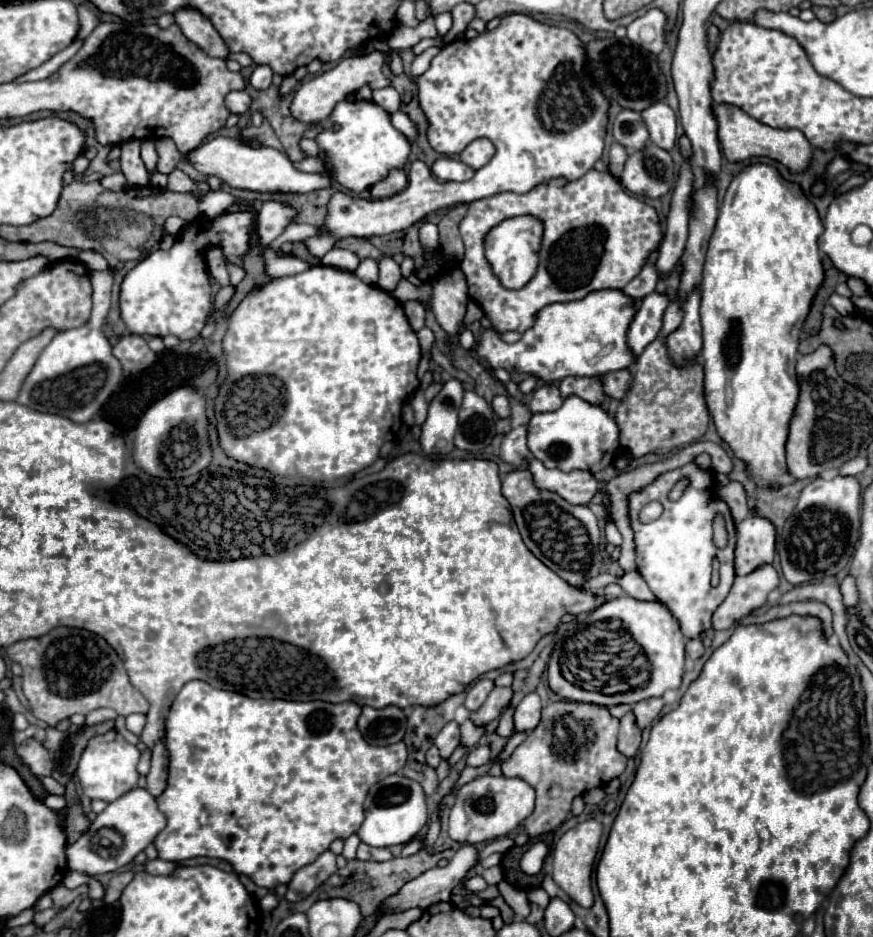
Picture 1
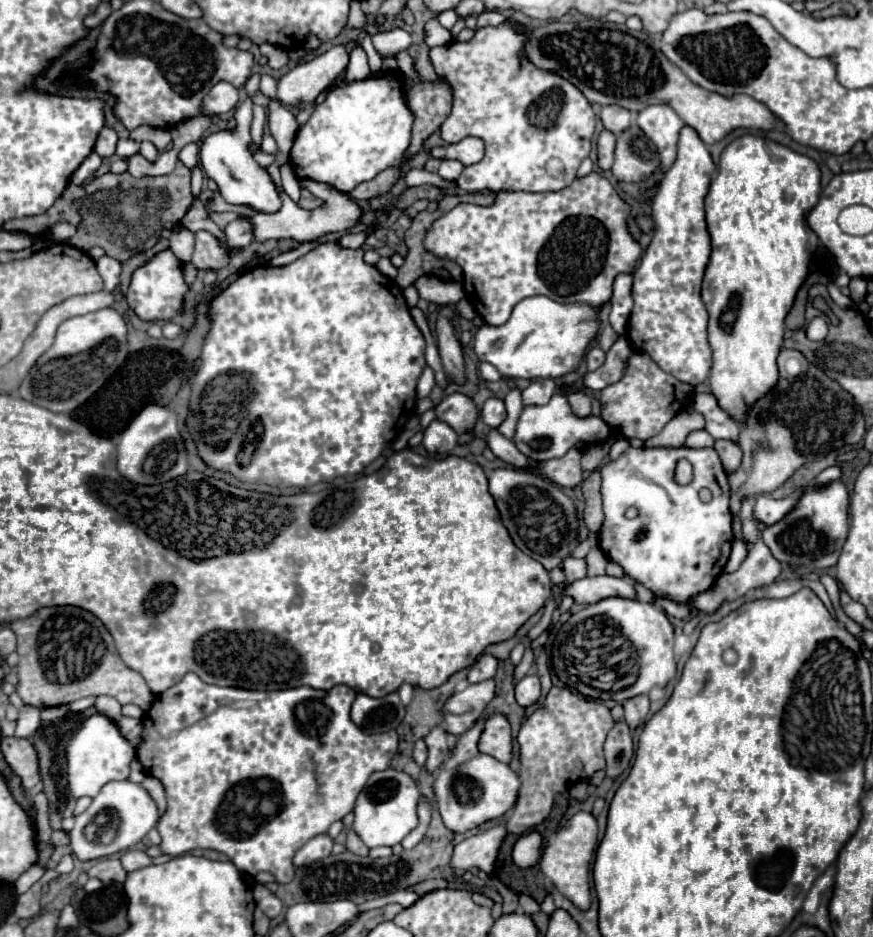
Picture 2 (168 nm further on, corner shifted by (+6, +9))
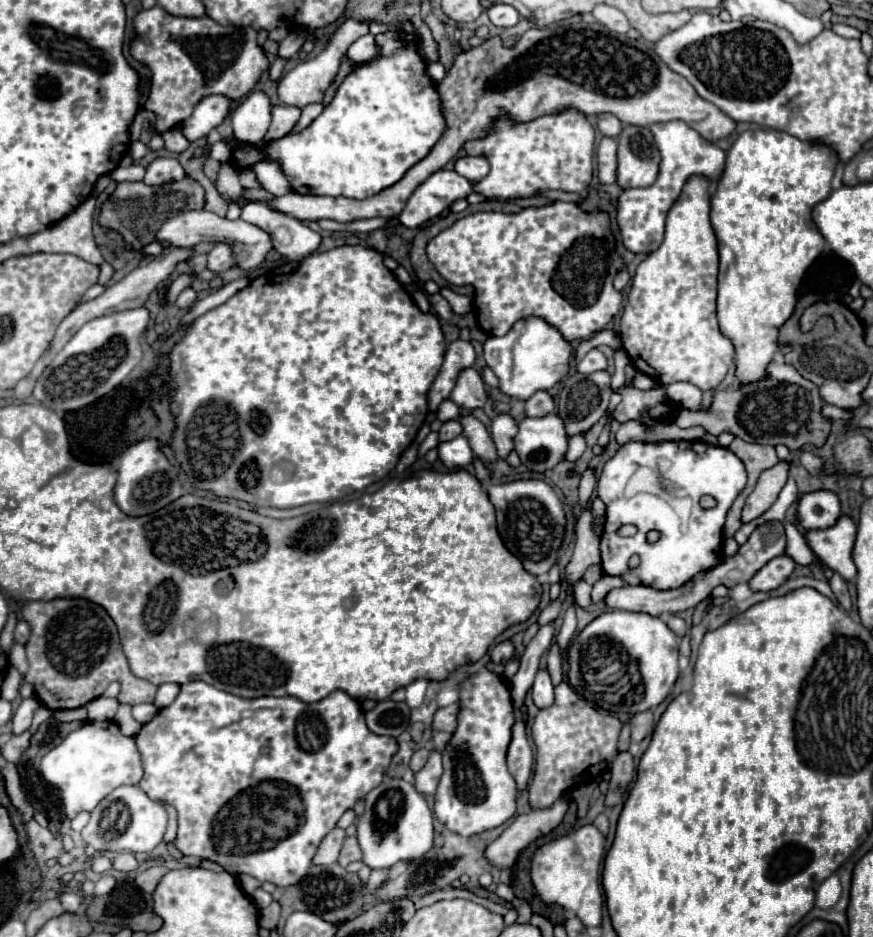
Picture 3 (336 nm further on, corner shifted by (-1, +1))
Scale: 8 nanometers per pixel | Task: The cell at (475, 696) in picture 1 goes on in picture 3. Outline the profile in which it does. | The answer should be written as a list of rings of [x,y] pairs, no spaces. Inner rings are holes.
[[[508,639],[508,641],[502,641],[502,643],[498,643],[498,645],[494,645],[494,649],[492,649],[492,661],[494,663],[506,663],[512,655],[514,655],[514,643]]]

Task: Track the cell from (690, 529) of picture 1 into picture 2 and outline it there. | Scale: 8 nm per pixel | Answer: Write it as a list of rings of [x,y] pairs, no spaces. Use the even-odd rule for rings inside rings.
[[[629,447],[617,461],[605,463],[599,471],[603,477],[601,495],[605,511],[605,521],[599,531],[599,547],[603,549],[603,553],[611,561],[619,563],[631,579],[645,585],[659,597],[671,597],[675,603],[689,603],[699,593],[709,591],[727,565],[731,553],[731,539],[727,537],[733,537],[733,515],[729,511],[729,483],[727,473],[719,463],[719,455],[713,449]],[[679,459],[687,459],[693,465],[693,481],[685,487],[673,481],[675,463]],[[703,487],[707,487],[713,493],[711,503],[701,503],[699,491]],[[631,505],[639,509],[637,519],[625,517],[625,511]]]

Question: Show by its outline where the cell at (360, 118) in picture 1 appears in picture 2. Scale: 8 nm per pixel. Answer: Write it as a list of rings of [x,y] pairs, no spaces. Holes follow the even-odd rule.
[[[385,73],[379,79],[353,81],[345,87],[329,91],[327,99],[319,107],[315,107],[309,121],[297,131],[295,143],[291,147],[291,163],[295,175],[299,179],[315,179],[321,183],[329,183],[335,189],[349,193],[359,183],[375,179],[381,171],[389,167],[397,167],[409,149],[411,125],[413,125],[413,115],[403,99],[401,87],[403,83],[399,75],[395,77],[393,73]]]

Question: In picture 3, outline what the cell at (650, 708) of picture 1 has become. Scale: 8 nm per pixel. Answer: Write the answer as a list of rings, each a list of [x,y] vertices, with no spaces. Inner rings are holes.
[[[642,711],[642,713],[634,715],[630,721],[630,727],[632,727],[632,743],[640,743],[654,729],[652,711]]]

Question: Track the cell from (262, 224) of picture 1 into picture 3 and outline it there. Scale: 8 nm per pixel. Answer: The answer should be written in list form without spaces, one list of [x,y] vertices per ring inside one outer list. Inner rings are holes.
[[[218,243],[210,253],[208,253],[208,269],[214,273],[222,273],[226,269],[232,269],[234,261],[230,259],[230,247],[226,243]]]

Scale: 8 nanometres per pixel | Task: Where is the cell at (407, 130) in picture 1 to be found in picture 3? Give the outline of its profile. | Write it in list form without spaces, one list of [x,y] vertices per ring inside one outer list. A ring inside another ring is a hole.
[[[462,157],[456,161],[456,173],[466,177],[472,183],[482,181],[490,171],[490,165],[484,157]]]

